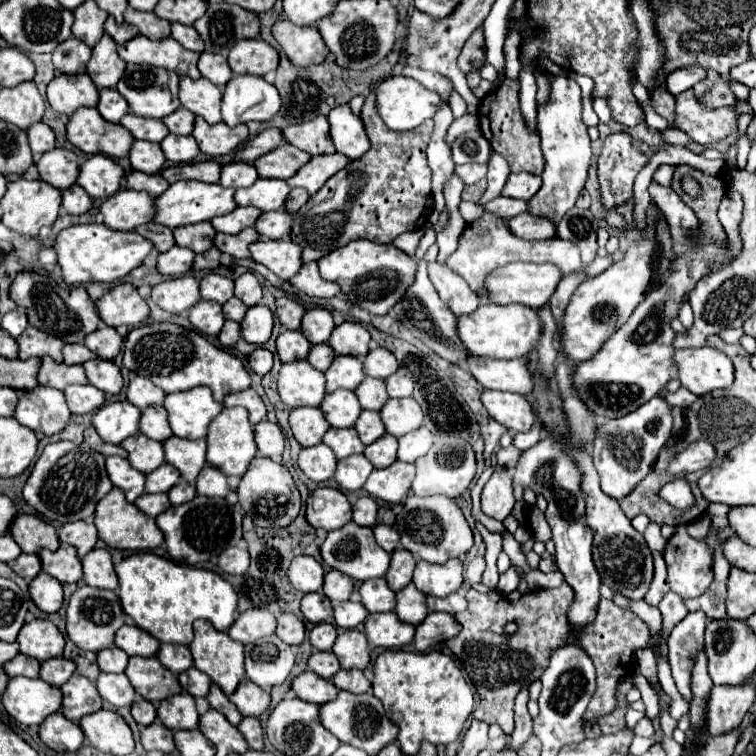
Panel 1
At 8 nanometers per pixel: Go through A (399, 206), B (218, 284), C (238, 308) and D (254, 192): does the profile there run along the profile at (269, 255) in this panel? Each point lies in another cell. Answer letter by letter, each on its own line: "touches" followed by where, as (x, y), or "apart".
A: touches (300, 247)
B: apart
C: apart
D: apart

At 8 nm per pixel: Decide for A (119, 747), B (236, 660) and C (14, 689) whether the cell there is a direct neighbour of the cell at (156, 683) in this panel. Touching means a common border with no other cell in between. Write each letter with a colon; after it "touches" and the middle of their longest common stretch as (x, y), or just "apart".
A: apart
B: apart
C: apart

